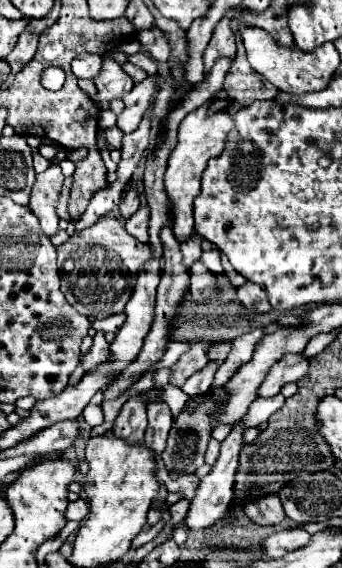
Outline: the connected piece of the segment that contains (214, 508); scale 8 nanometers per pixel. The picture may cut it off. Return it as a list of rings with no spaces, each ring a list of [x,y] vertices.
[[[235,425],[235,429],[231,429],[231,433],[227,435],[227,439],[221,443],[219,457],[217,457],[215,465],[211,467],[209,475],[199,481],[197,491],[195,491],[193,499],[189,501],[187,517],[183,519],[183,525],[185,525],[187,529],[205,529],[205,527],[211,527],[215,521],[219,521],[221,517],[225,517],[225,513],[229,511],[231,501],[233,501],[235,465],[239,465],[239,449],[243,447],[243,441],[241,441],[243,431],[245,431],[245,427],[241,427],[241,425]]]

